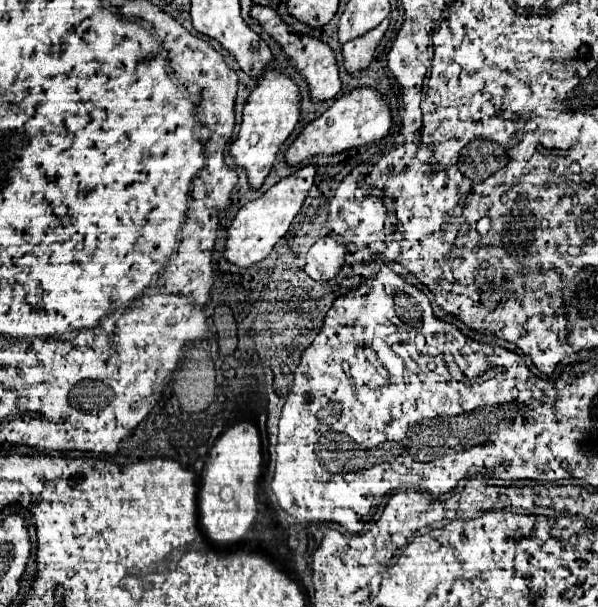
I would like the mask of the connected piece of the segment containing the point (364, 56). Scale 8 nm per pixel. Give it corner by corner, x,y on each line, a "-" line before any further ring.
385,18
377,28
365,32
365,36
359,36
357,40
349,40
343,44
343,60
349,72
363,70
371,62
373,52
387,28
389,28
389,18

